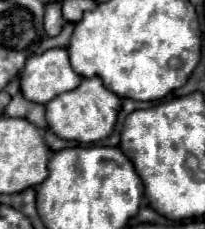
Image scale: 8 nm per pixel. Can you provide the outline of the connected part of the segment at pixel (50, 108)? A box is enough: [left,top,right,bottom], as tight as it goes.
[46,76,122,144]

